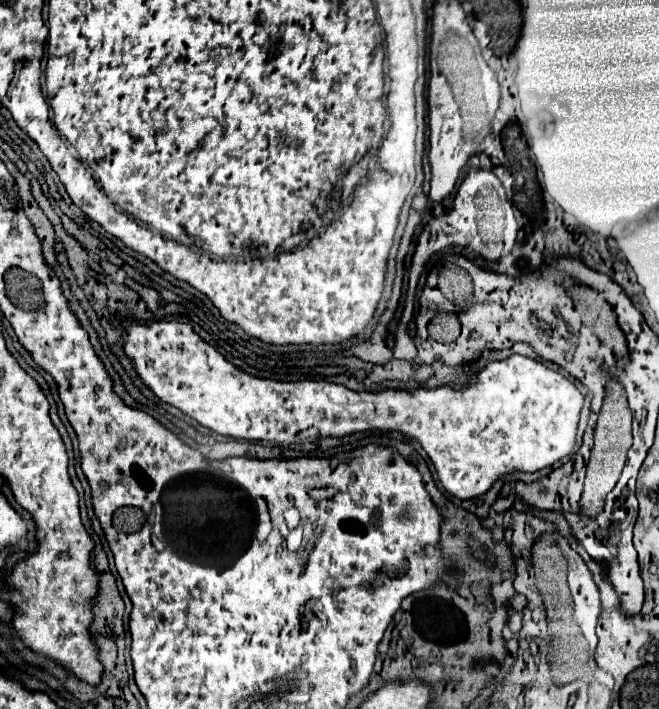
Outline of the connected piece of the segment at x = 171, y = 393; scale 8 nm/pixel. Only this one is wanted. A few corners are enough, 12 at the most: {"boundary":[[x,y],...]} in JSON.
{"boundary":[[123,318],[159,400],[236,440],[371,428],[483,496],[575,452],[581,390],[521,354],[465,384],[251,376],[185,322]]}

